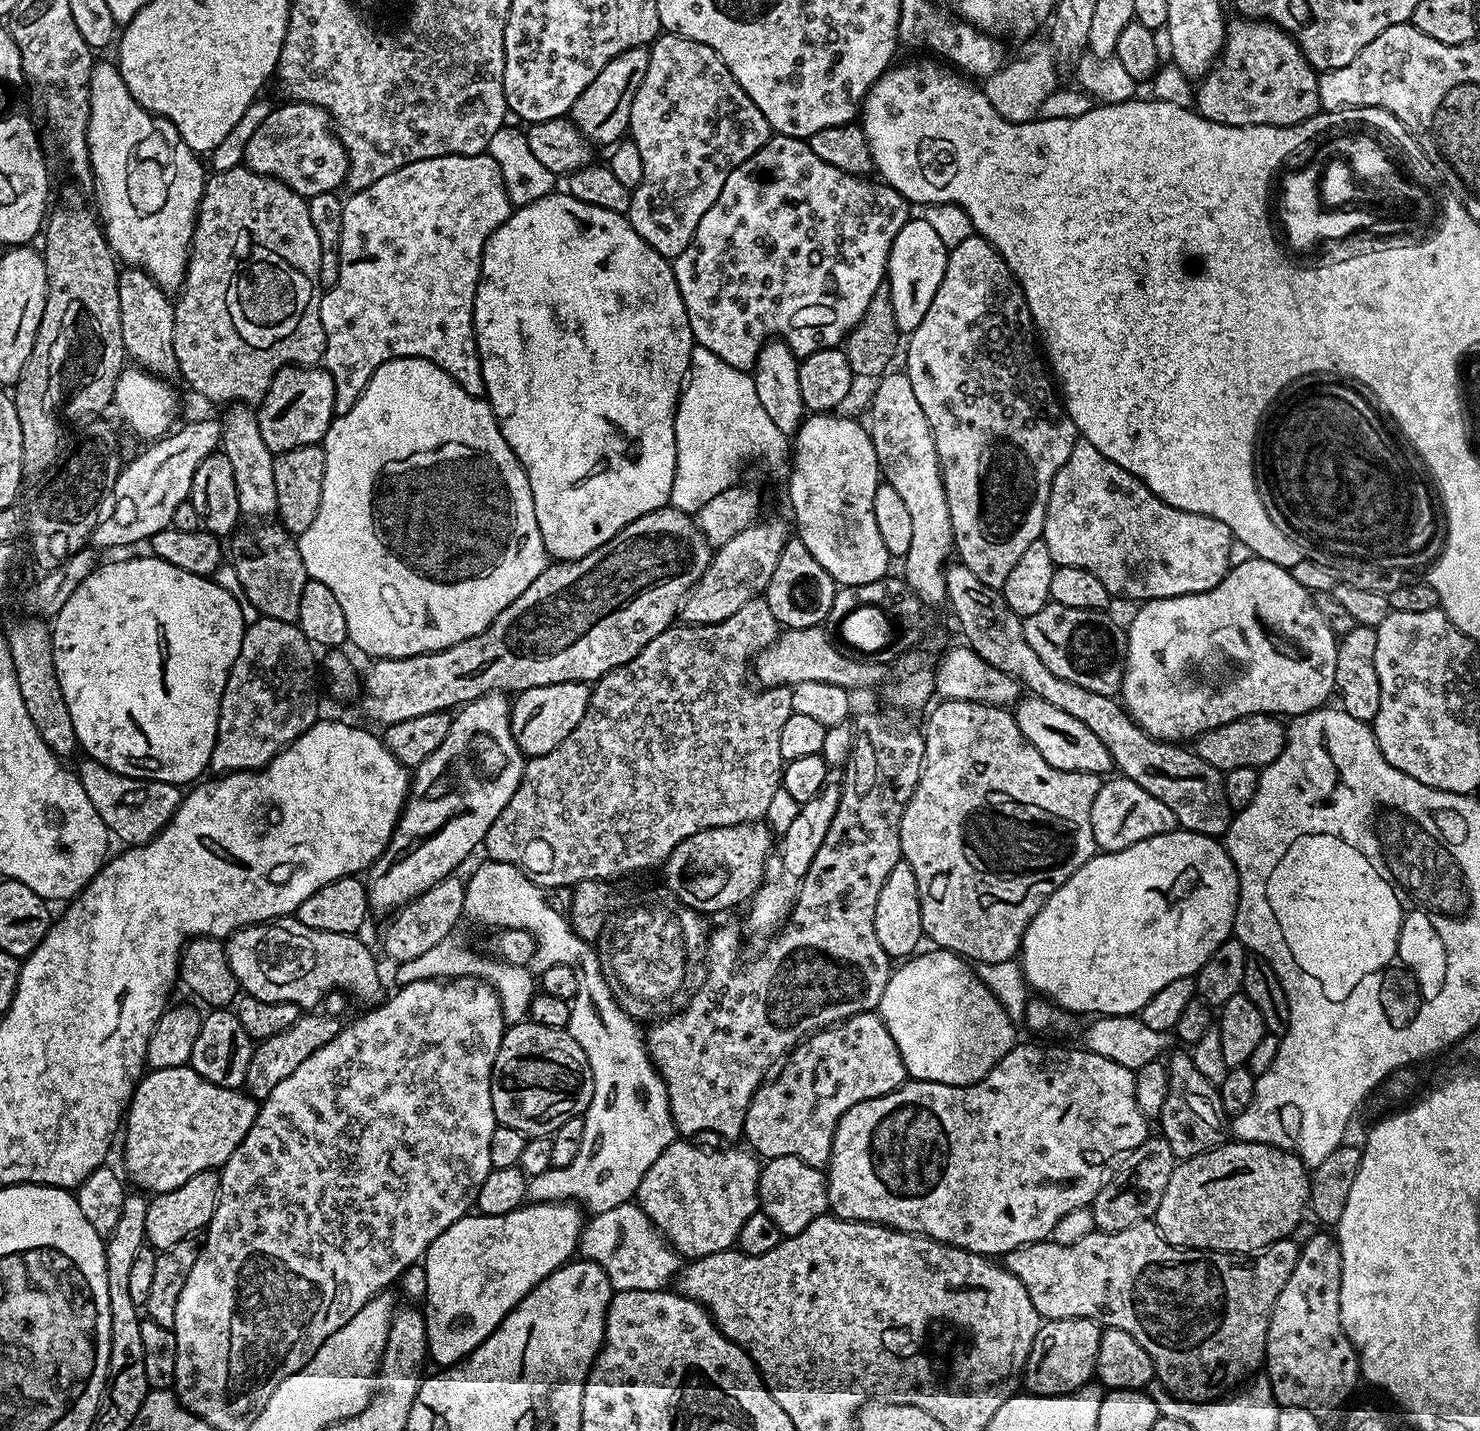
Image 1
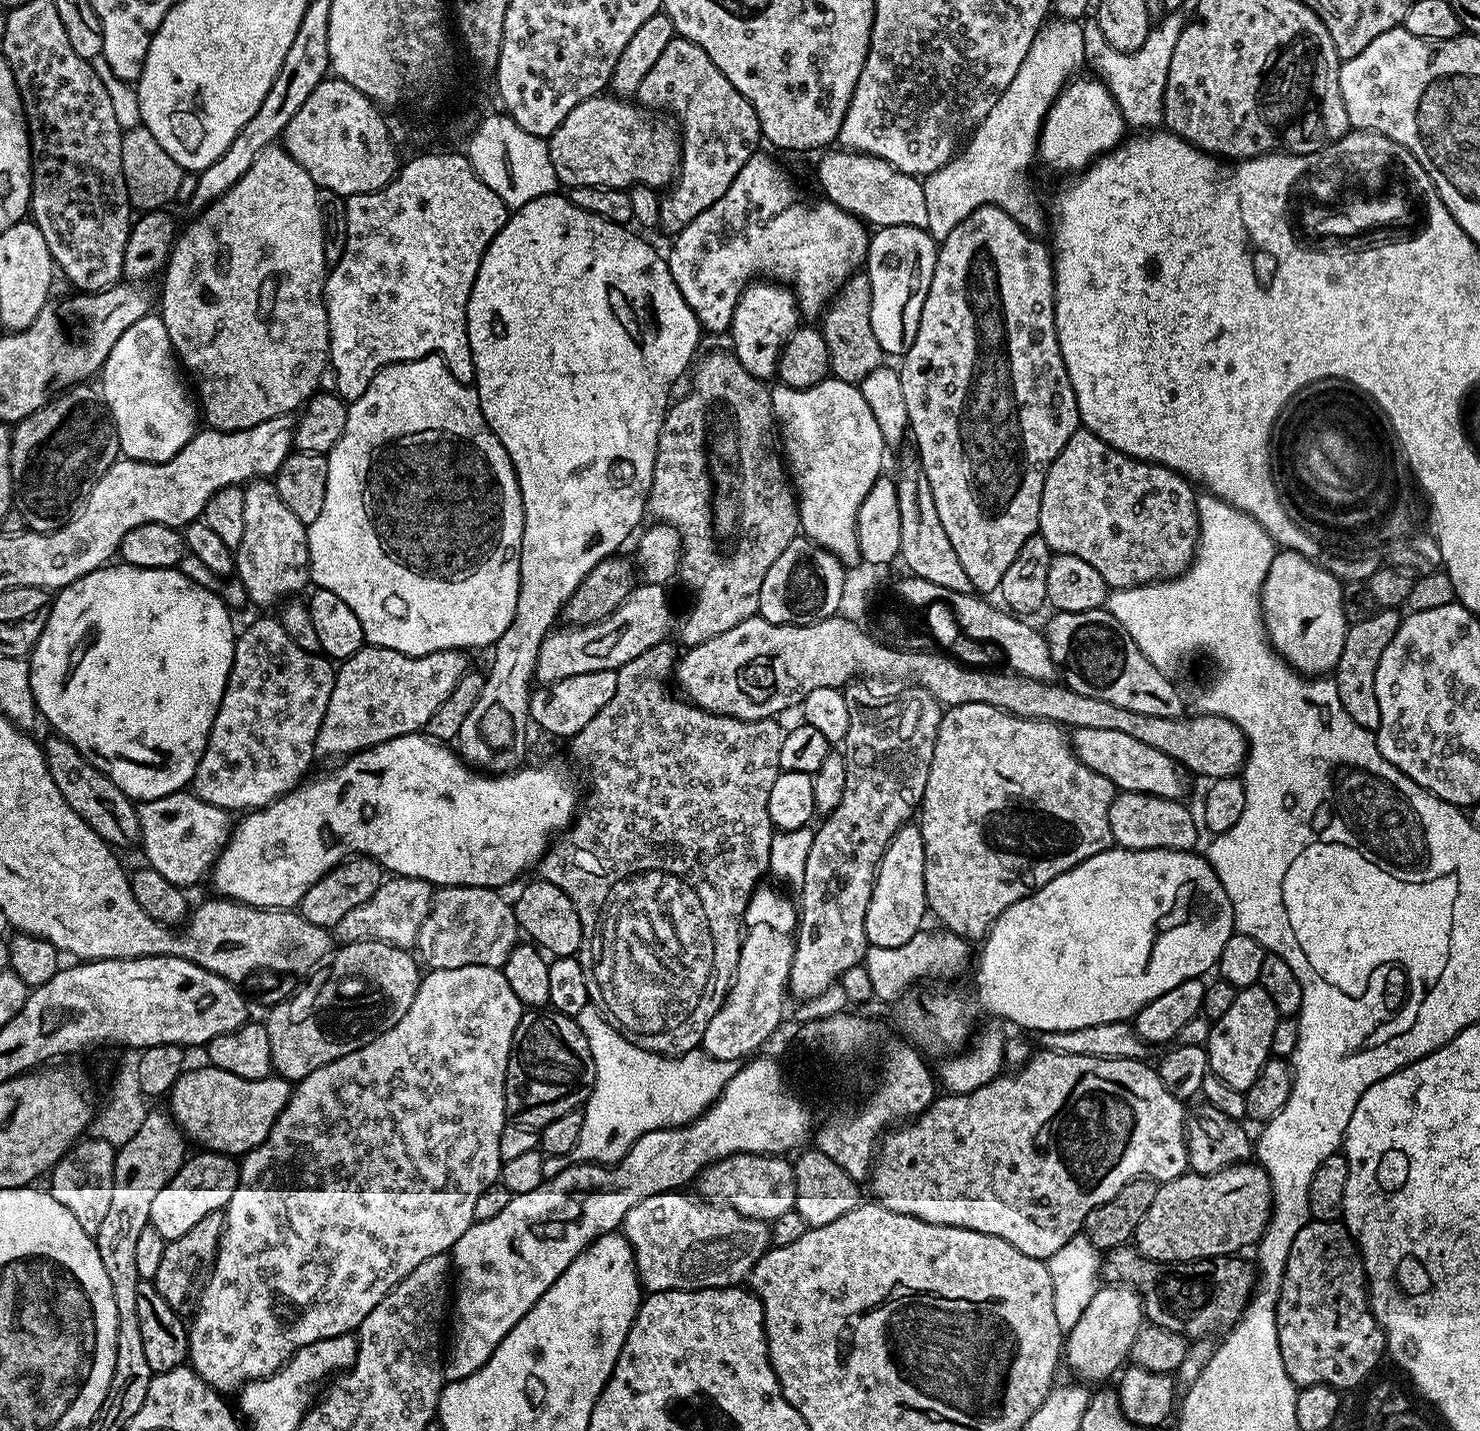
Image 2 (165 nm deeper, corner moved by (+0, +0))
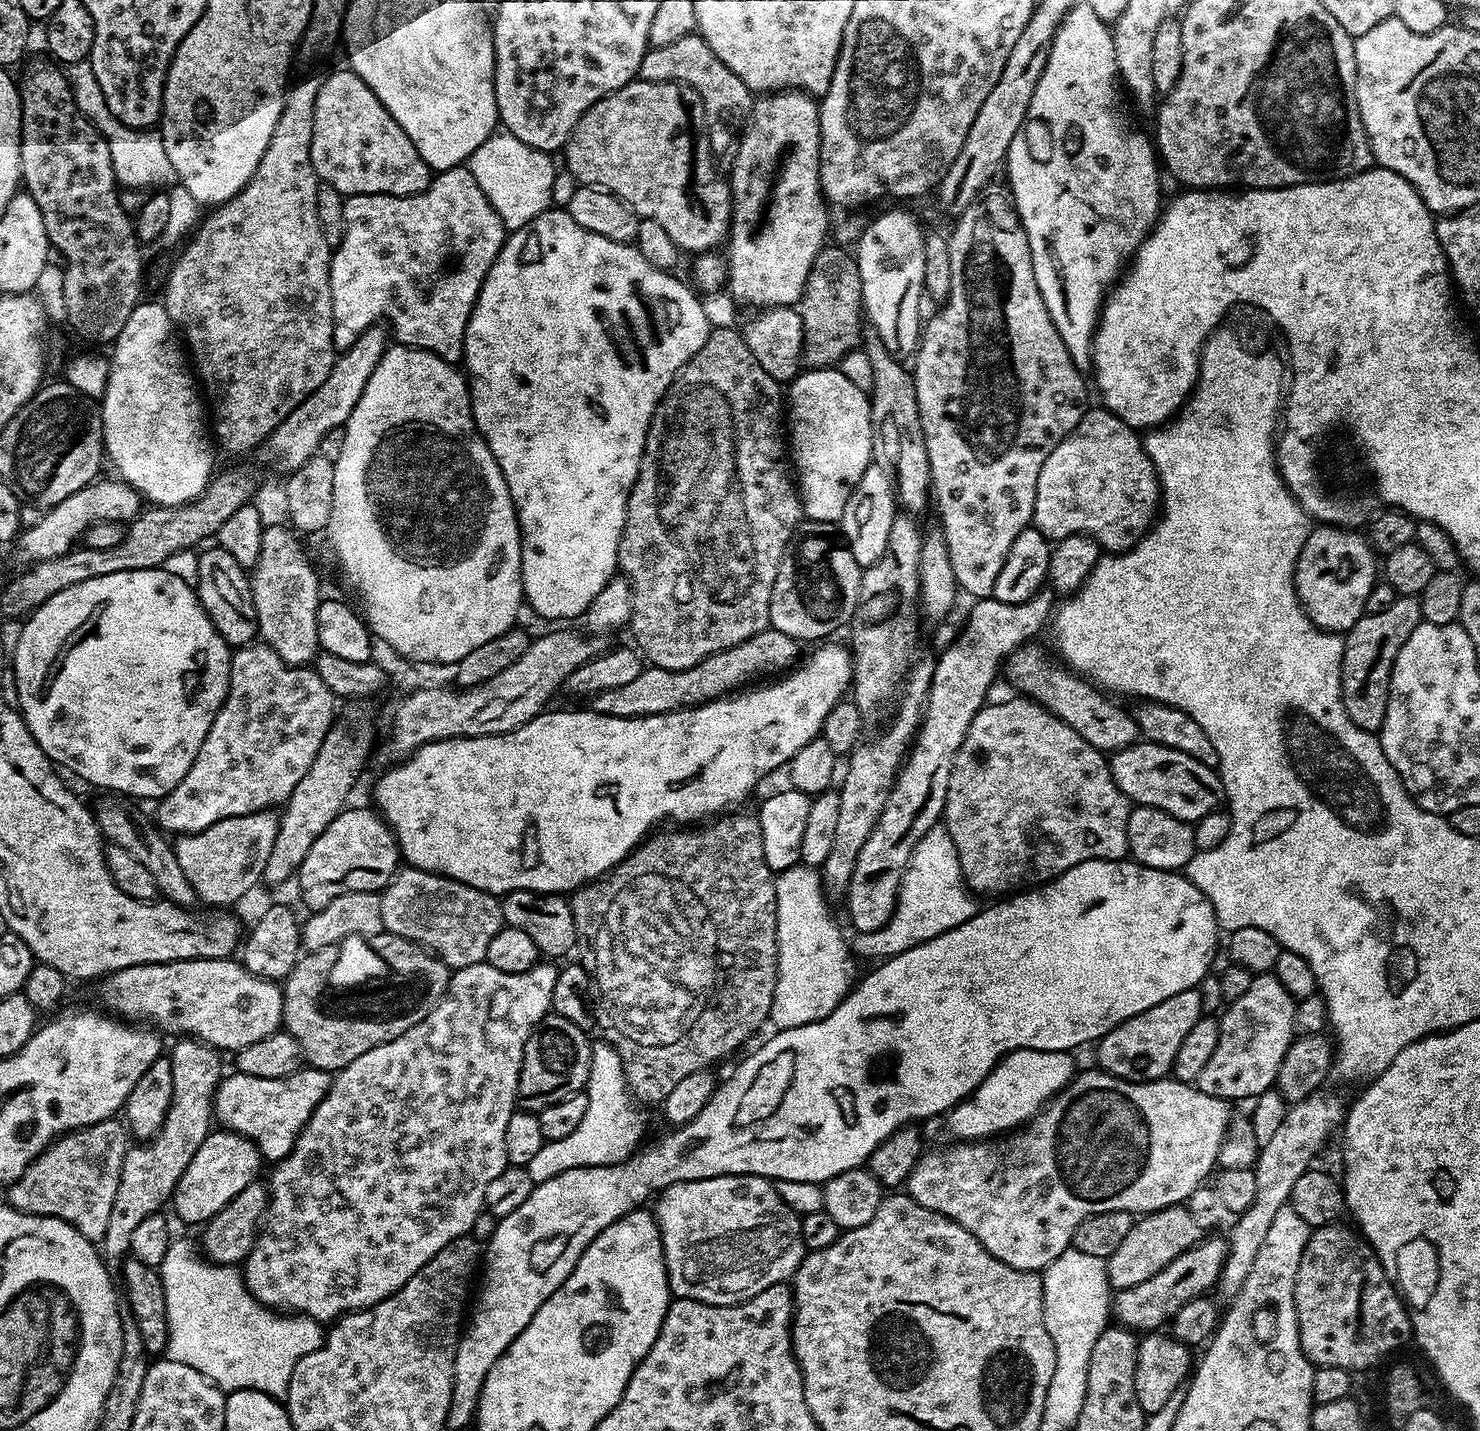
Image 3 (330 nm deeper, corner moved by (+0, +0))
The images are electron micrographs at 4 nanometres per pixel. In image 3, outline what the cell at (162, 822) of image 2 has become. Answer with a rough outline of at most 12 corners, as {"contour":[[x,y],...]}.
{"contour":[[272,810],[175,841],[201,901],[236,904],[274,850]]}

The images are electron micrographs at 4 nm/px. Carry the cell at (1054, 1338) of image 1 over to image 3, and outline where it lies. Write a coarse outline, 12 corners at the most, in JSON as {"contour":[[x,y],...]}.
{"contour":[[1201,1239],[1154,1278],[1119,1289],[1111,1315],[1147,1334],[1211,1293],[1228,1241]]}

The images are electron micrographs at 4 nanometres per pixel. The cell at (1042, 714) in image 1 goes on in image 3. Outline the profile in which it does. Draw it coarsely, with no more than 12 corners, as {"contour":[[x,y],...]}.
{"contour":[[1137,742],[1111,753],[1133,805],[1195,822],[1225,803],[1216,768]]}

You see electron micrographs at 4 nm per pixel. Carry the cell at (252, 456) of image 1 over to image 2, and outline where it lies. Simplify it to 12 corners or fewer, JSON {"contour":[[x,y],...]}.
{"contour":[[271,479],[243,485],[235,579],[260,608],[309,587],[308,529]]}

